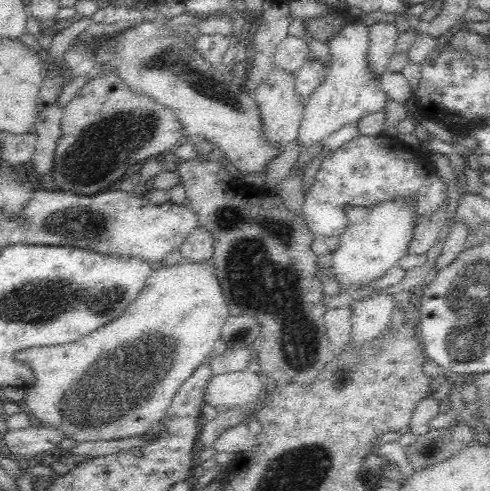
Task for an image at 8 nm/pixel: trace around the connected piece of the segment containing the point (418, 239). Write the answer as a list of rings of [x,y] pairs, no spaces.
[[[448,204],[440,206],[436,214],[421,218],[417,222],[414,234],[412,234],[412,241],[407,251],[408,255],[426,255],[430,248],[437,244],[440,232],[446,226],[447,210],[450,208]]]

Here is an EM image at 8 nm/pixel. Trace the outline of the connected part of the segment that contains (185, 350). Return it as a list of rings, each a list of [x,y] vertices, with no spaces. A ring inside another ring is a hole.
[[[182,259],[178,266],[154,267],[152,276],[147,278],[146,286],[142,288],[142,292],[138,293],[136,300],[128,306],[128,310],[124,314],[120,314],[120,318],[112,320],[110,324],[102,326],[100,330],[94,330],[92,334],[86,334],[84,338],[78,338],[76,342],[70,342],[70,344],[64,344],[64,346],[30,346],[30,348],[24,348],[24,350],[16,352],[14,359],[28,365],[34,371],[34,384],[24,388],[24,397],[20,402],[22,409],[26,414],[38,418],[42,425],[54,427],[60,433],[64,433],[64,438],[72,439],[76,443],[113,441],[140,436],[148,432],[158,421],[165,417],[175,394],[180,386],[184,384],[184,380],[196,370],[196,366],[200,366],[206,360],[207,355],[211,354],[214,343],[220,338],[222,326],[228,319],[228,307],[222,296],[220,283],[214,277],[214,266],[213,260],[210,260],[210,264],[193,264]]]

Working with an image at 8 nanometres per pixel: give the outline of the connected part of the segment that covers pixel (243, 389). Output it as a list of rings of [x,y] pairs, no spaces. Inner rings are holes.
[[[244,371],[212,375],[203,394],[203,402],[212,407],[231,409],[249,405],[263,393],[262,376]]]

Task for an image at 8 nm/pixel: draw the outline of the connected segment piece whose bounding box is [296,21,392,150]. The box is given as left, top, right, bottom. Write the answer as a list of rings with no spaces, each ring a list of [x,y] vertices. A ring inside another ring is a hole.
[[[358,21],[339,30],[328,42],[332,64],[327,68],[325,79],[304,102],[304,112],[298,134],[300,150],[311,146],[321,147],[325,136],[330,136],[347,124],[356,123],[364,115],[383,111],[391,98],[380,88],[379,81],[368,71],[366,52],[369,42],[369,26]]]

